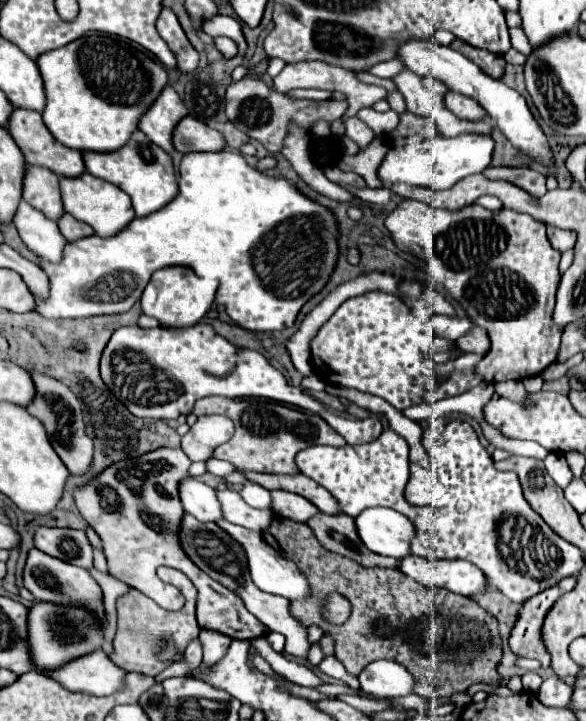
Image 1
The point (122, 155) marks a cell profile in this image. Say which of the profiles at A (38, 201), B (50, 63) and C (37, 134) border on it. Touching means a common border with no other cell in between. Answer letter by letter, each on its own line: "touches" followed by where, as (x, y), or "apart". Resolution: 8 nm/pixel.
A: apart
B: touches (113, 150)
C: touches (83, 161)

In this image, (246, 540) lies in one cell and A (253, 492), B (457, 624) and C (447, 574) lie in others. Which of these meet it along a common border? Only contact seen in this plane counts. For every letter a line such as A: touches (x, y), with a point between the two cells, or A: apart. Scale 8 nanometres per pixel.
A: apart
B: touches (303, 575)
C: apart

